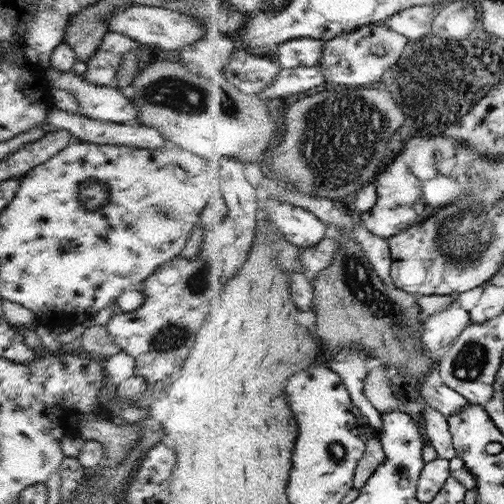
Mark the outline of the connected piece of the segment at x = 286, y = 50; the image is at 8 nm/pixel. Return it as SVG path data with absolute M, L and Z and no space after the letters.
M315 38L294 39L275 47L280 66L284 69L312 68L321 65L327 42Z

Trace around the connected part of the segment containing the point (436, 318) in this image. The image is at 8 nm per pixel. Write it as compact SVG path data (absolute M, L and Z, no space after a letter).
M458 301L446 312L424 317L424 320L423 347L430 352L454 344L459 334L472 323L469 312L462 309Z

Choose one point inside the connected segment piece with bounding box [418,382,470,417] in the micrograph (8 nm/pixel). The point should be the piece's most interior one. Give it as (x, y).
(446, 399)

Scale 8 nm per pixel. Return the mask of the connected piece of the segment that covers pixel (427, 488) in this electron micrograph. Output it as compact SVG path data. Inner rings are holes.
M438 456L437 459L427 463L419 482L419 499L425 503L432 502L441 494L450 476L452 469L451 461L448 459Z

